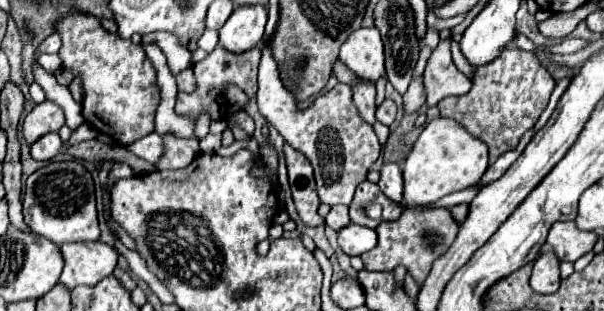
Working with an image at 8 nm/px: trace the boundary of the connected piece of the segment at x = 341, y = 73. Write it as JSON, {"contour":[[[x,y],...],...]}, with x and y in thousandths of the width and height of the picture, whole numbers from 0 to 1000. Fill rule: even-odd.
{"contour":[[[558,193],[551,209],[551,238],[561,264],[584,270],[586,264],[601,260],[593,251],[578,219],[575,219],[563,193]]]}

